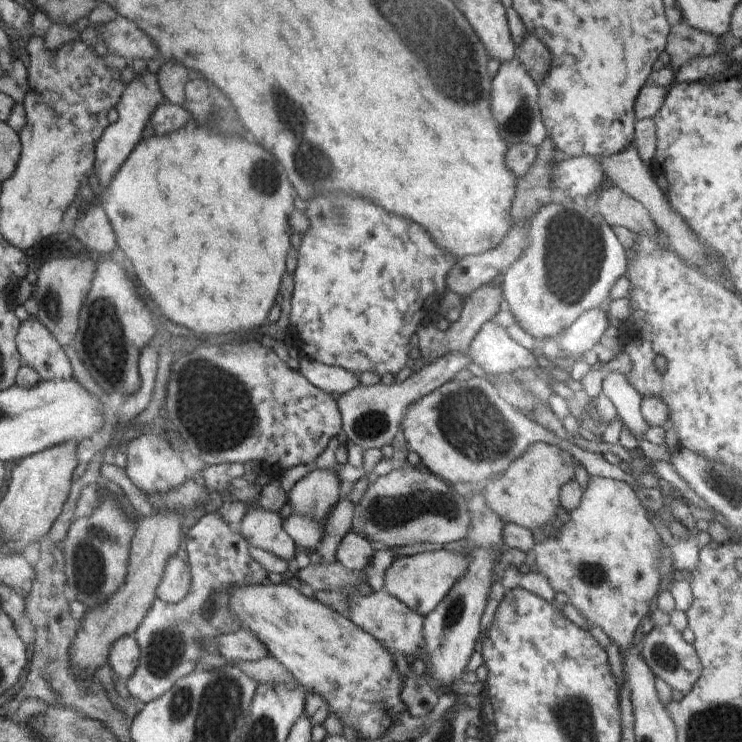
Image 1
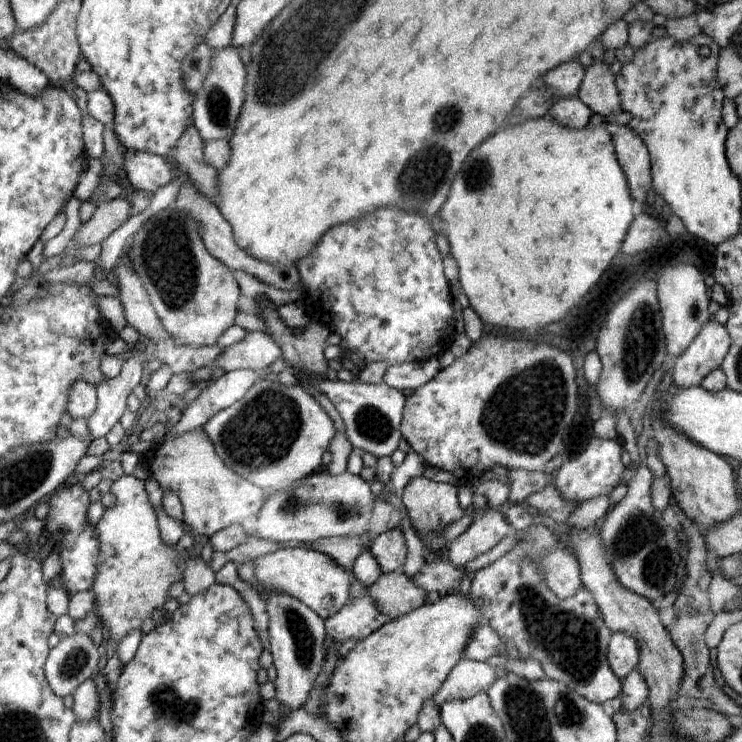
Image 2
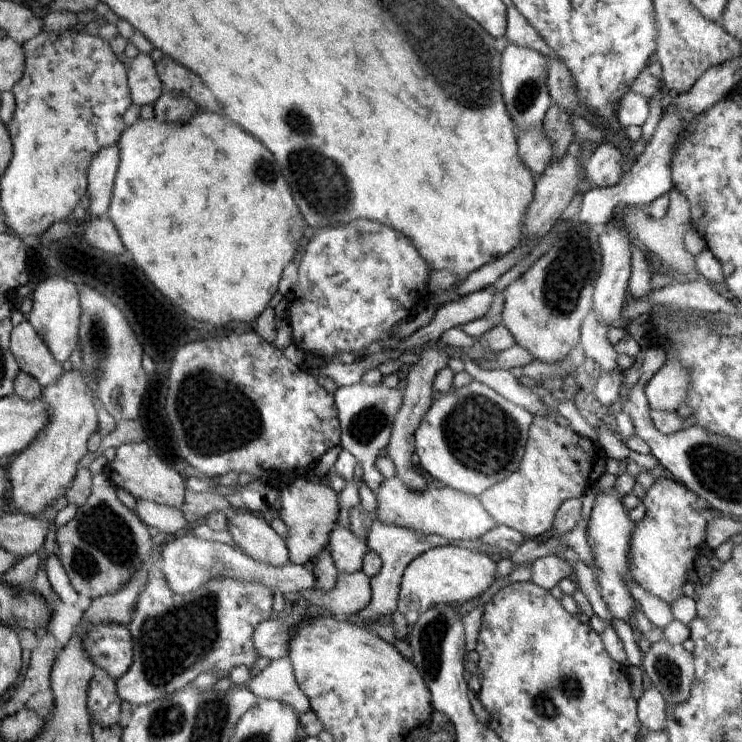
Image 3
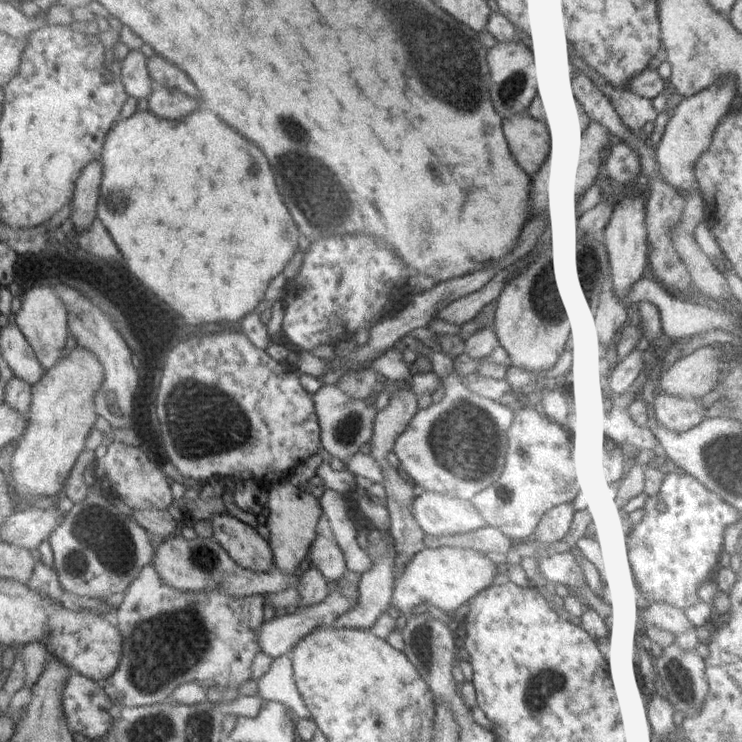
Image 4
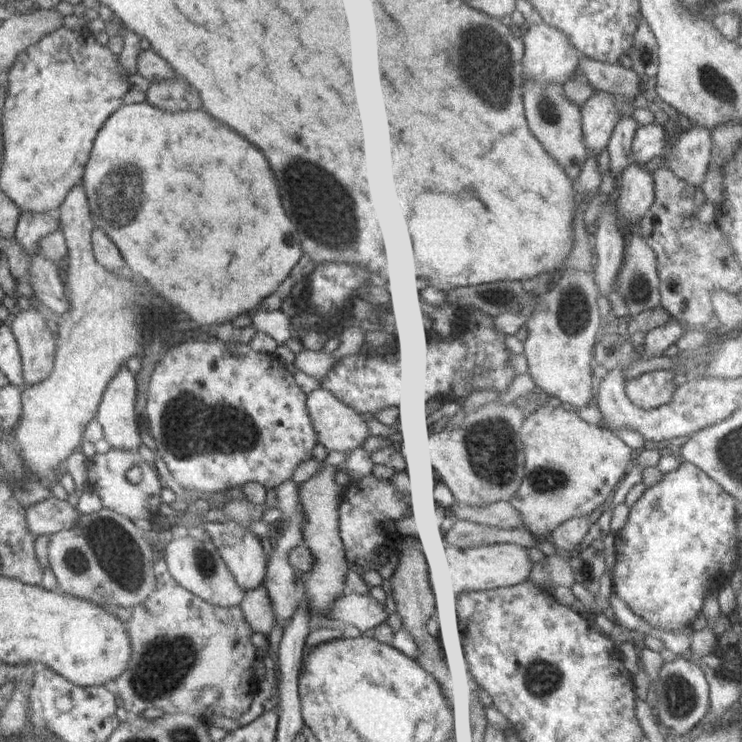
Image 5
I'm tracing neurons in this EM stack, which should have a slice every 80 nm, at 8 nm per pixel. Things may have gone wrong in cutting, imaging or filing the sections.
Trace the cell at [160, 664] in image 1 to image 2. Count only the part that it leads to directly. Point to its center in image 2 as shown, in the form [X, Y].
[567, 636]

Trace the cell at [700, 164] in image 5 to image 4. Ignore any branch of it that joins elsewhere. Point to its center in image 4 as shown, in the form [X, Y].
[689, 134]

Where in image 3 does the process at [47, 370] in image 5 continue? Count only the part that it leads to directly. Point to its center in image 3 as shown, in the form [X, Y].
[56, 314]

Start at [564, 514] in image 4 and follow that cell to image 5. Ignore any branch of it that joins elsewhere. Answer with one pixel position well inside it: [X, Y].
[569, 537]

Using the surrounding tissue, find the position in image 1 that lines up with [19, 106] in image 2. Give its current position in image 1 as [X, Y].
[722, 106]

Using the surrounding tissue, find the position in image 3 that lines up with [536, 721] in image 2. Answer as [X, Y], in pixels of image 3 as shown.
[205, 721]

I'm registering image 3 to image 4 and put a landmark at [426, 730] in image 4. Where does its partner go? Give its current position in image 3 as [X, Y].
[428, 730]

